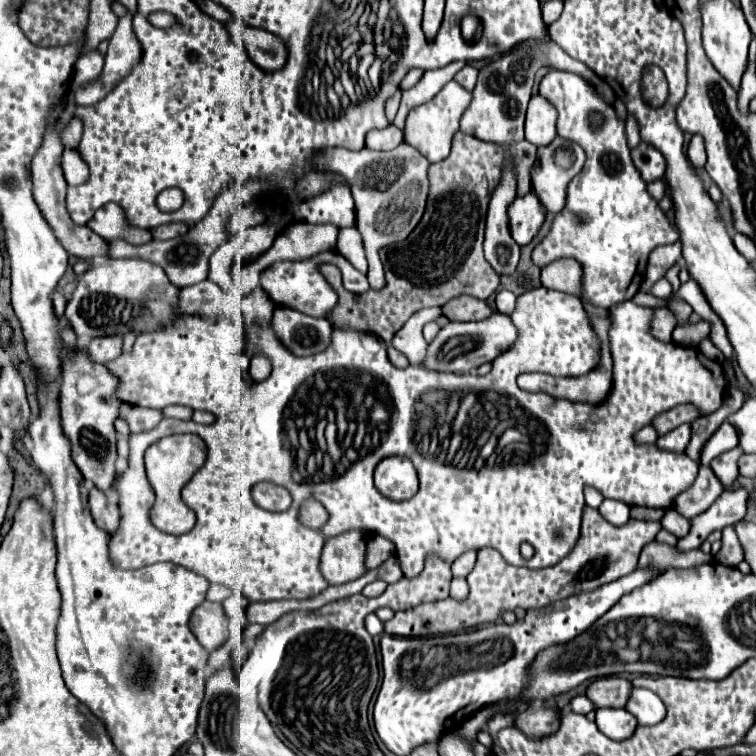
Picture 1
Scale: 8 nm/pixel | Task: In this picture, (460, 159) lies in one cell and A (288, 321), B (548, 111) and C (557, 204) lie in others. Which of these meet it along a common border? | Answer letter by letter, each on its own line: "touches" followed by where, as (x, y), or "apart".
A: touches (329, 322)
B: touches (530, 142)
C: touches (531, 168)

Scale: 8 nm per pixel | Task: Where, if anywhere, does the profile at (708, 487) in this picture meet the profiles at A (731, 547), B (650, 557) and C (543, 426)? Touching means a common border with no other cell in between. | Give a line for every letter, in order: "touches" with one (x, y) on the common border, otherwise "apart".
A: apart
B: apart
C: touches (686, 489)

